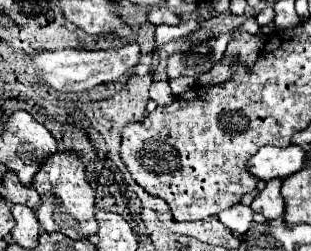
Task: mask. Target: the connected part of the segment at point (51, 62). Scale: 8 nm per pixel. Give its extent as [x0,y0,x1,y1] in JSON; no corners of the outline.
[31,42,141,92]

